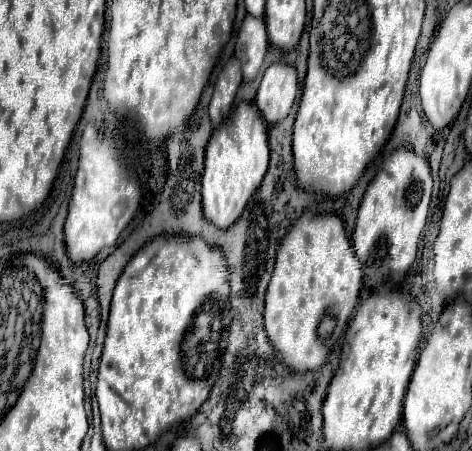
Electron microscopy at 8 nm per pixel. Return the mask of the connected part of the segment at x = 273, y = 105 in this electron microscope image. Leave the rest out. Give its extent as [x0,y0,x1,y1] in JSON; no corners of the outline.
[256,62,298,126]

